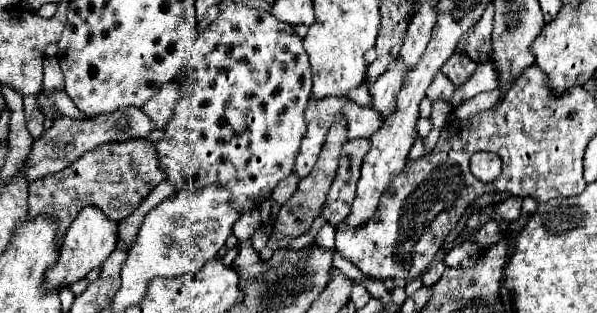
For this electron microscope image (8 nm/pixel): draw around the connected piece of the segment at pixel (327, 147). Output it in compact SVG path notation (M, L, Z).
M337 117L337 121L333 121L329 133L327 133L327 139L325 139L325 145L323 145L323 151L313 167L313 171L299 181L299 187L297 191L293 193L293 197L281 207L279 211L279 217L273 225L273 233L267 241L267 247L259 253L261 259L269 259L271 251L277 251L277 249L289 249L289 243L293 239L297 239L299 235L307 233L313 219L321 215L321 205L325 205L325 197L327 197L327 191L329 191L329 185L333 183L333 177L337 175L337 165L339 165L339 157L341 157L341 147L347 143L347 125L345 125L345 117Z

